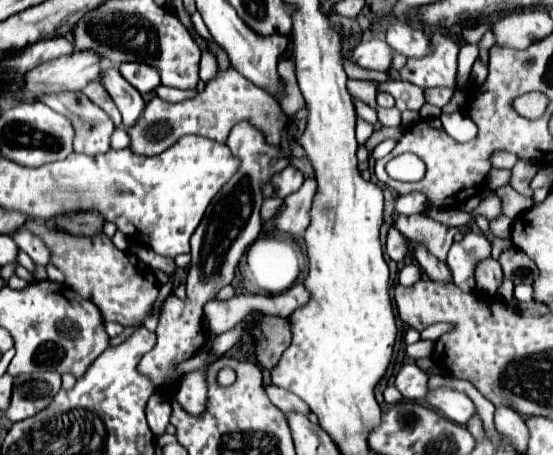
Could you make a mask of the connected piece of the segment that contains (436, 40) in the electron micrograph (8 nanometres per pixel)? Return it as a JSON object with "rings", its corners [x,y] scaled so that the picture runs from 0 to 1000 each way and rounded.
{"rings":[[[787,68],[776,77],[779,116],[754,130],[736,130],[722,156],[725,178],[740,178],[761,196],[769,191],[823,191],[830,99],[808,77]]]}

